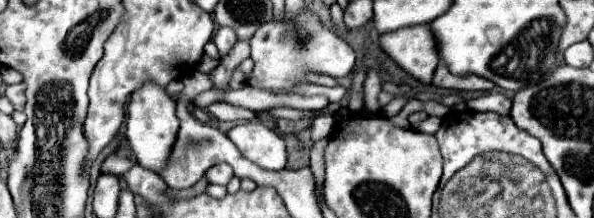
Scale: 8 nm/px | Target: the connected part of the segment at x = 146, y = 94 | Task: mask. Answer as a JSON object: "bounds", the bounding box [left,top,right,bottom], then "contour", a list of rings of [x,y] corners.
{"bounds":[126,83,180,173],"contour":[[[146,83],[142,89],[132,93],[130,103],[126,107],[126,117],[128,117],[126,139],[130,141],[130,147],[136,153],[138,163],[142,167],[158,173],[160,169],[166,167],[168,157],[170,157],[170,149],[176,141],[178,123],[180,123],[176,117],[176,101],[166,93],[166,87]]]}

